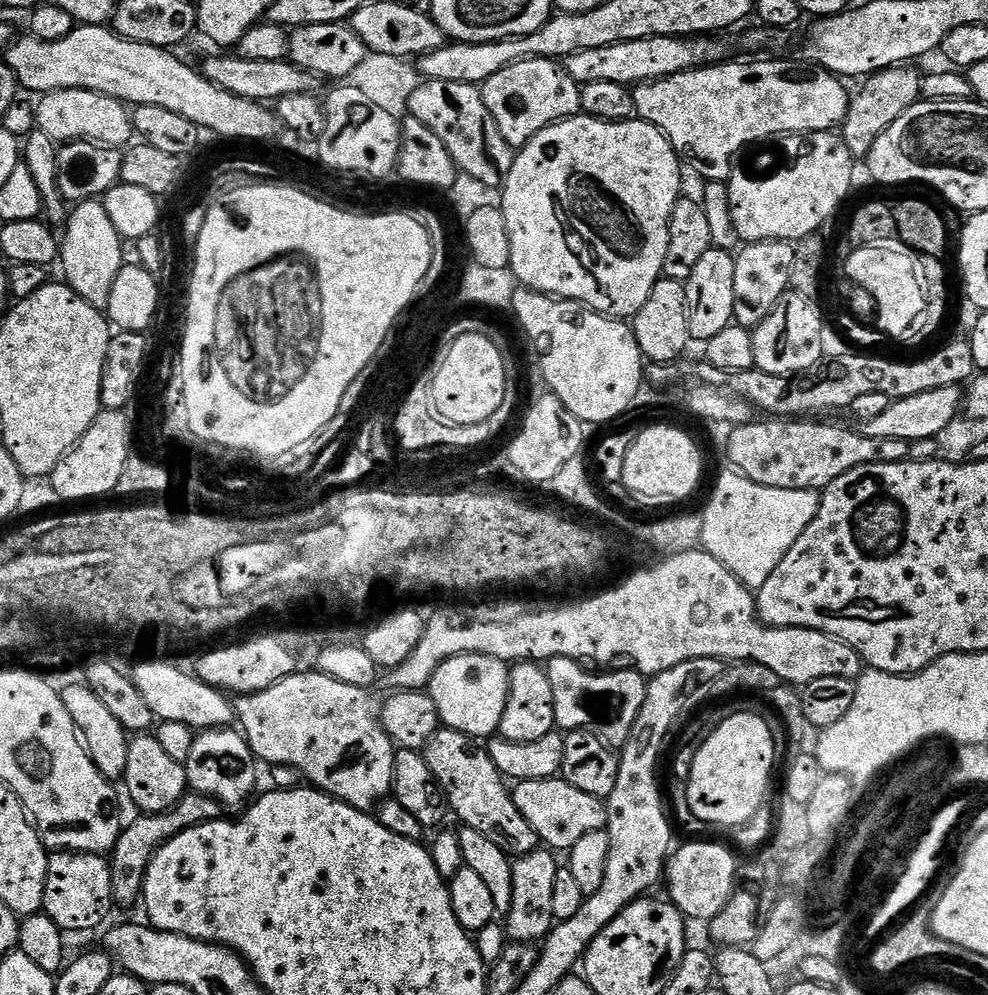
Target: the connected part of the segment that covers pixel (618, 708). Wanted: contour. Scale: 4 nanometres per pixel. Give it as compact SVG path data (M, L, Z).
M554 658L547 661L546 671L550 678L550 686L554 694L554 714L556 715L556 728L565 733L592 732L600 740L604 740L614 750L624 747L628 741L630 730L634 728L634 718L638 718L638 710L642 710L646 680L639 671L632 672L608 672L612 670L600 670L600 673L587 672L587 667L581 666L570 658Z

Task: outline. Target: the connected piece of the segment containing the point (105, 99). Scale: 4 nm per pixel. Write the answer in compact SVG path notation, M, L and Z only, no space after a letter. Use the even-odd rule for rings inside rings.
M60 88L57 92L46 92L39 100L40 104L35 105L36 126L39 131L50 134L52 140L90 140L94 144L103 144L106 148L123 149L133 139L132 117L122 100L77 88Z

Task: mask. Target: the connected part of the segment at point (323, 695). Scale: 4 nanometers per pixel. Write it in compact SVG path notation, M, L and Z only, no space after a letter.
M300 670L266 690L251 692L248 696L236 696L234 716L238 724L240 720L242 735L257 761L264 763L265 760L268 766L288 766L300 773L311 787L320 789L326 795L361 810L372 810L392 792L398 749L386 734L374 708L372 712L367 695L369 693L365 689L325 676L319 670Z

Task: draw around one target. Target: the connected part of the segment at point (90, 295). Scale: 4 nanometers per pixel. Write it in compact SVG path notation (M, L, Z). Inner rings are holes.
M99 199L81 200L73 208L76 209L73 212L71 209L66 216L58 264L64 267L63 279L68 287L90 302L90 306L104 310L108 307L114 278L118 278L121 268L125 267L120 245L122 238L118 230L114 230L114 222L110 222L110 214L106 214L106 206Z

